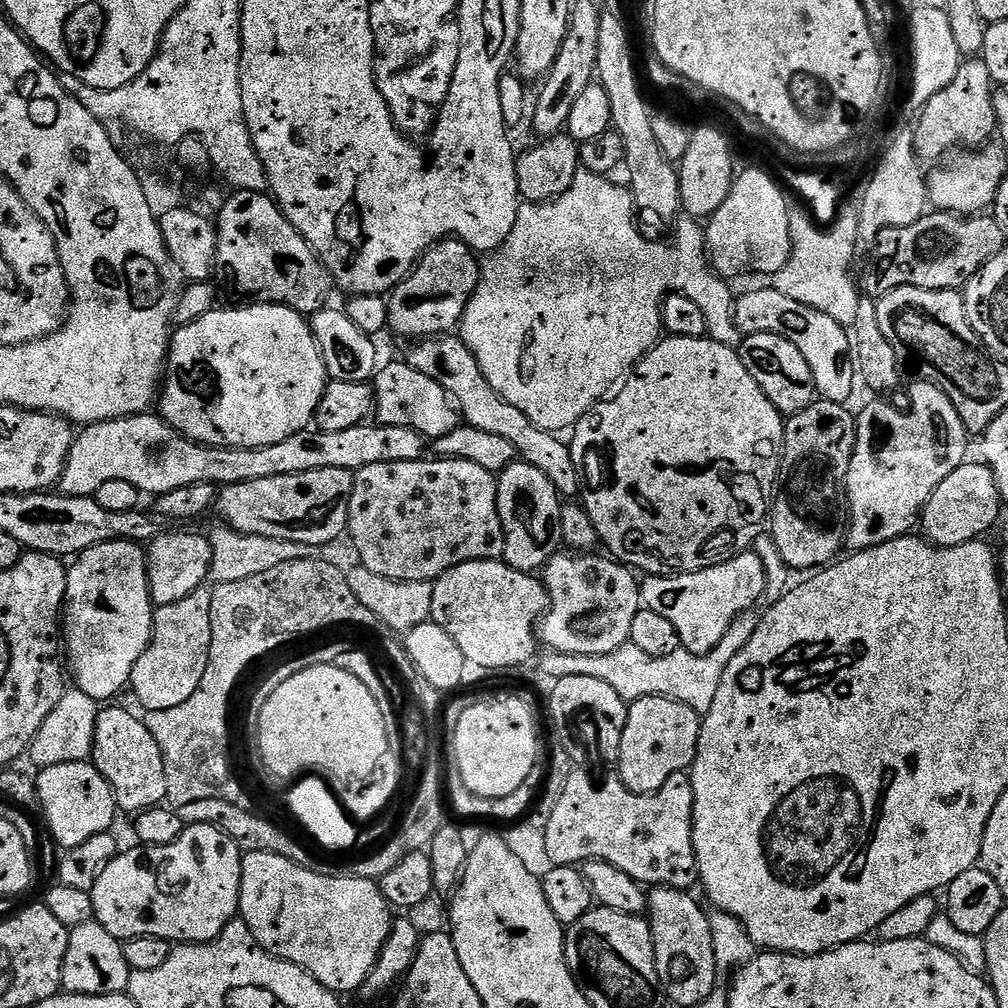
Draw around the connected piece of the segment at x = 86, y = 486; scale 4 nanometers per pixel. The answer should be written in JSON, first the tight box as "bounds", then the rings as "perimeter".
{"bounds":[58,411,426,498],"perimeter":[[[146,411],[136,416],[123,416],[81,427],[72,441],[72,449],[68,452],[68,460],[64,464],[64,472],[60,476],[58,488],[66,496],[95,497],[96,492],[105,482],[130,482],[130,486],[134,486],[142,494],[148,495],[149,492],[152,498],[158,498],[162,494],[170,494],[170,490],[195,484],[223,486],[327,468],[346,470],[355,474],[357,470],[366,466],[378,466],[390,462],[414,462],[425,455],[424,450],[426,452],[425,437],[413,428],[386,426],[379,422],[365,422],[358,426],[350,426],[350,430],[334,432],[305,430],[298,434],[290,434],[290,438],[285,438],[282,442],[274,442],[274,446],[214,448],[211,444],[197,444],[196,441],[189,440],[182,433],[174,431],[164,421],[163,416]]]}

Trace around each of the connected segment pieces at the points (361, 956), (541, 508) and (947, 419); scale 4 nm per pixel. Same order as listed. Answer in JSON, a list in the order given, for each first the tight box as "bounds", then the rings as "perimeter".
[{"bounds":[238,852,394,994],"perimeter":[[[269,852],[243,853],[242,882],[240,883],[240,911],[238,916],[250,930],[250,934],[254,934],[254,938],[258,942],[258,946],[262,946],[262,950],[266,950],[272,956],[290,962],[302,970],[306,970],[306,974],[310,974],[322,986],[326,986],[331,992],[337,994],[345,994],[344,992],[359,993],[363,989],[366,978],[370,978],[370,974],[382,954],[382,946],[386,942],[386,938],[390,934],[394,923],[393,909],[386,902],[386,898],[382,894],[377,881],[367,880],[366,878],[354,878],[353,876],[323,876],[317,872],[311,872],[308,868],[298,866],[294,862],[290,862],[290,858],[282,858],[278,854],[270,854]]]},{"bounds":[496,462,562,574],"perimeter":[[[513,462],[499,473],[496,489],[498,490],[498,514],[502,518],[504,531],[504,563],[519,572],[536,574],[544,565],[557,555],[562,541],[560,537],[560,507],[562,497],[556,491],[550,478],[542,470],[523,462]]]},{"bounds":[846,380,970,552],"perimeter":[[[916,380],[912,384],[908,410],[899,412],[876,398],[856,416],[856,445],[846,485],[846,544],[852,552],[909,535],[904,524],[919,517],[933,490],[967,459],[970,434],[950,398],[932,383]]]}]

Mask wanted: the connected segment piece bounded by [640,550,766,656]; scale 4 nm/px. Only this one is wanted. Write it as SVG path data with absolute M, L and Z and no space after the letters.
M745 550L718 566L697 572L678 572L666 576L645 575L640 585L643 607L662 614L678 630L680 647L690 654L705 656L722 642L722 634L744 612L753 611L764 598L766 570L755 550Z

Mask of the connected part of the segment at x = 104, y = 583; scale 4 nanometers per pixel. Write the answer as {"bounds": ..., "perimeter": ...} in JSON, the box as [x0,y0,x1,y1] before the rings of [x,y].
{"bounds":[62,541,154,702],"perimeter":[[[108,541],[77,555],[68,568],[68,589],[64,595],[62,613],[62,644],[66,649],[66,664],[75,687],[97,702],[112,702],[120,691],[129,687],[132,668],[142,658],[152,637],[154,605],[148,589],[146,552],[134,541]]]}

